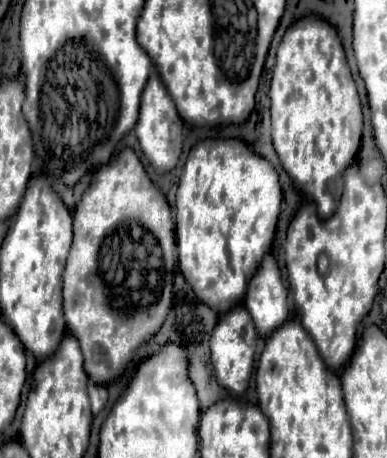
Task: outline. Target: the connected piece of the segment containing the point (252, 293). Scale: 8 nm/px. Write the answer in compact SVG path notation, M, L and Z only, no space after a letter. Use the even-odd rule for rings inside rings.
M265 254L259 270L249 282L243 304L249 310L257 332L263 336L271 334L289 318L291 308L287 302L287 288L271 254Z

